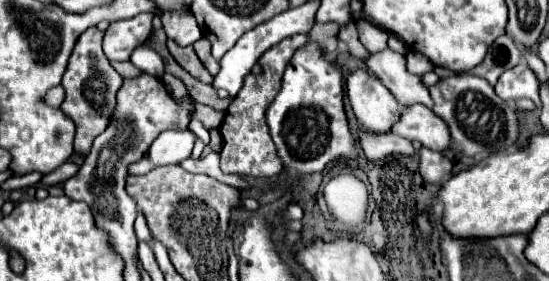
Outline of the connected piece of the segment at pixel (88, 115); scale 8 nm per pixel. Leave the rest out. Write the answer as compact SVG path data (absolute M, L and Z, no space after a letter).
M90 27L84 31L74 47L74 53L68 61L68 69L62 77L62 87L66 91L64 105L60 109L74 121L76 125L76 137L74 137L74 151L78 155L86 155L92 147L94 137L98 137L106 127L108 121L114 115L116 109L116 87L122 85L122 77L112 69L108 63L104 51L102 51L102 31L96 27Z

